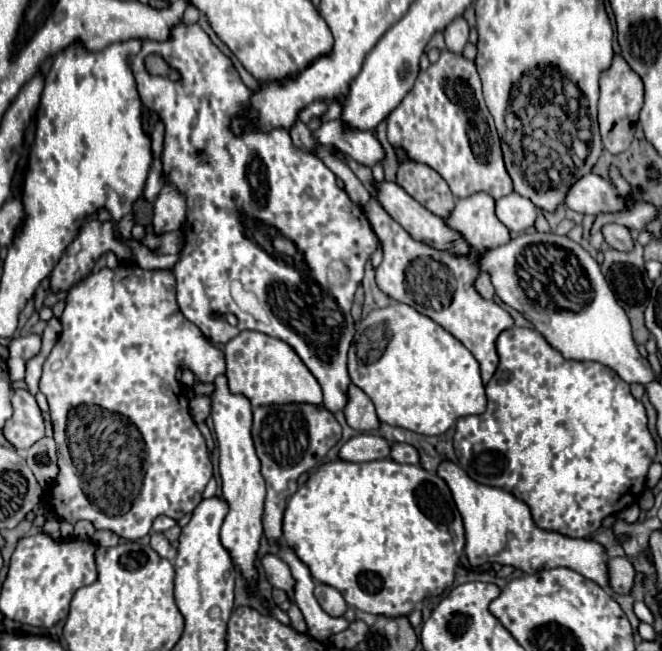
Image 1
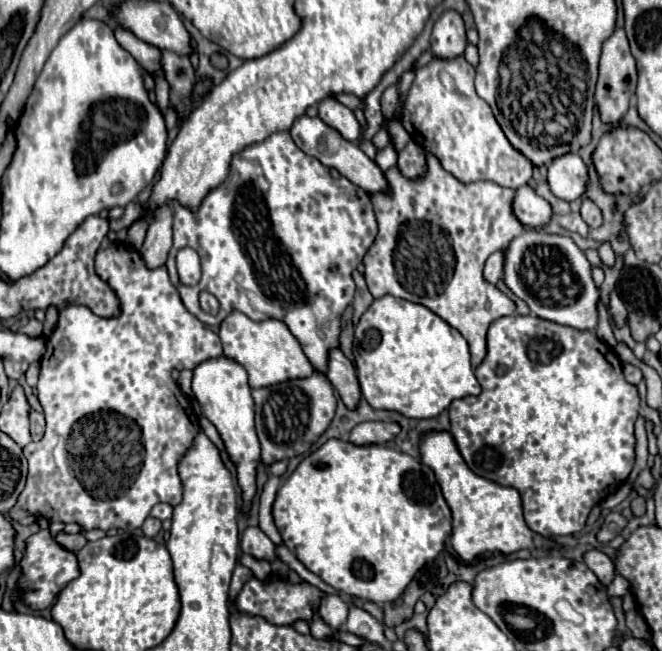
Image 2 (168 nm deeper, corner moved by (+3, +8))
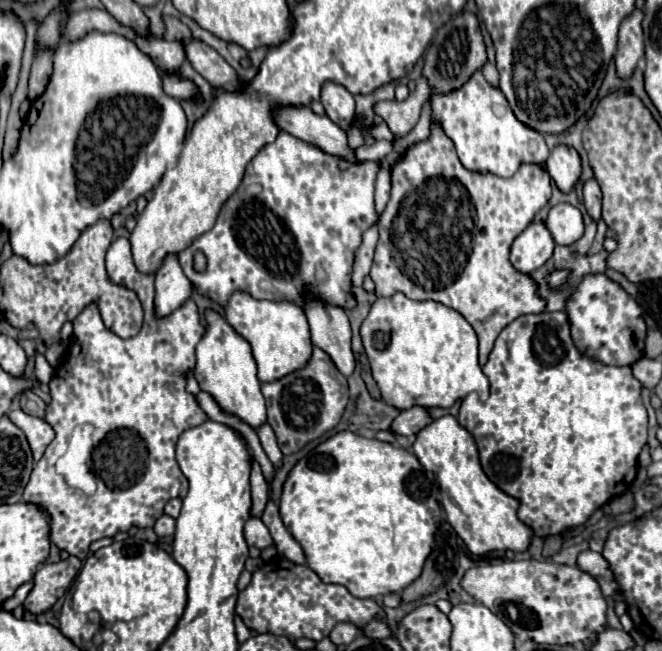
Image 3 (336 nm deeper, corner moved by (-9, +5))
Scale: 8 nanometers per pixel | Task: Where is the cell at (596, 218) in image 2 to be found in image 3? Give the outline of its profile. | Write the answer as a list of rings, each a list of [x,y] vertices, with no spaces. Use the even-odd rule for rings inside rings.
[[[594,178],[586,180],[584,182],[584,206],[586,206],[586,212],[594,218],[594,220],[600,220],[600,212],[602,212],[602,192],[600,192],[600,186]]]

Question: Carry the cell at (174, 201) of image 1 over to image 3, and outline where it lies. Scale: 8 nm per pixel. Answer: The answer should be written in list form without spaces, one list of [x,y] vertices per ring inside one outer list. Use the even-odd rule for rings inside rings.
[[[174,254],[166,256],[164,264],[156,272],[156,296],[154,314],[156,318],[166,318],[178,310],[192,294],[192,282],[184,276]]]

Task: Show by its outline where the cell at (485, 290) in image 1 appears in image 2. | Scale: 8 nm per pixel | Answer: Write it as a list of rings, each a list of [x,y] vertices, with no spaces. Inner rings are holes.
[[[496,251],[488,257],[484,265],[484,279],[492,285],[496,285],[502,279],[502,251]]]

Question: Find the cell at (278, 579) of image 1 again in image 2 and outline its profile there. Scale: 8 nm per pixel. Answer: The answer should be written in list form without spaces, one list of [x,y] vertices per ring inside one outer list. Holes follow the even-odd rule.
[[[248,527],[242,535],[242,551],[246,555],[252,555],[254,559],[260,561],[278,561],[276,555],[276,545],[258,529],[258,527]]]

